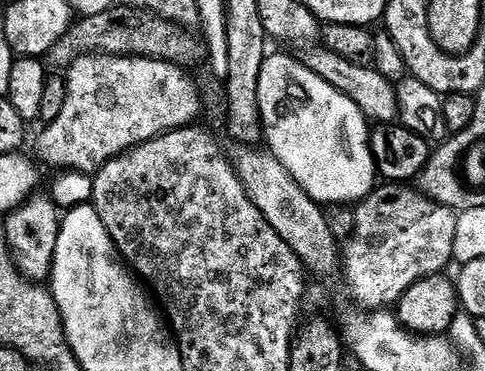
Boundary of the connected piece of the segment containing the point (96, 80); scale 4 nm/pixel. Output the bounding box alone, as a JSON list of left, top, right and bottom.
[38,52,199,175]

